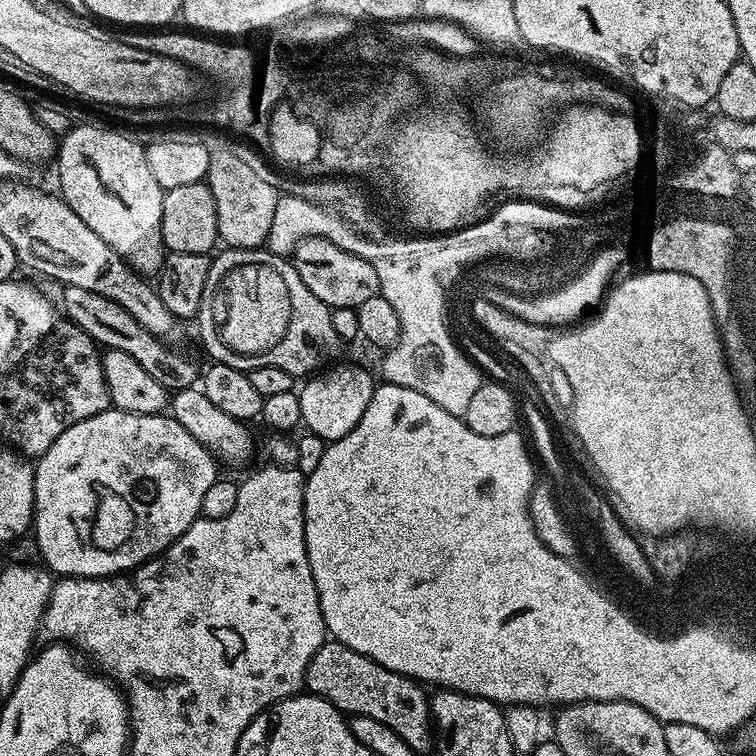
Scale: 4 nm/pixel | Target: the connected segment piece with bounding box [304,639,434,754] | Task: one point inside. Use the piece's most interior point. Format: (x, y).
(355, 685)

